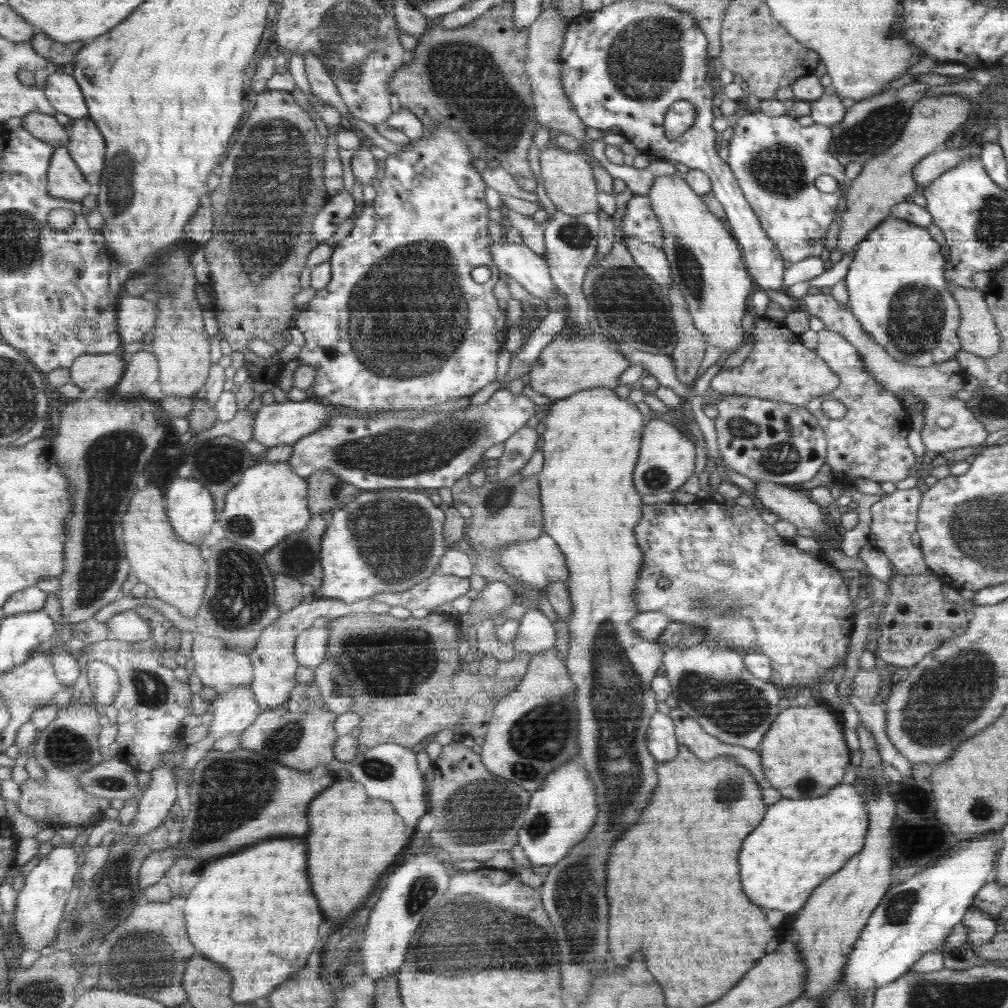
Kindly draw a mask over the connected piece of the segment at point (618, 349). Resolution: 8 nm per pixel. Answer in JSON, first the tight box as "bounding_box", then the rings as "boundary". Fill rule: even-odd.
{"bounding_box":[529,329,631,399],"boundary":[[[600,329],[590,337],[566,338],[560,336],[550,342],[536,359],[529,372],[530,388],[548,398],[563,399],[584,389],[608,387],[615,389],[619,376],[631,366],[626,349],[618,342],[611,342]]]}

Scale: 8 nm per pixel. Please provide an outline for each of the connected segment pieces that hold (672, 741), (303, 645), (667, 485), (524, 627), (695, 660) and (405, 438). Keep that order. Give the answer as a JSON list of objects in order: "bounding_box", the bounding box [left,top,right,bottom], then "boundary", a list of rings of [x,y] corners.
[{"bounding_box":[647,712,680,762],"boundary":[[[656,712],[651,716],[647,741],[651,755],[658,762],[672,760],[680,746],[675,736],[675,721],[662,712]]]},{"bounding_box":[295,617,329,670],"boundary":[[[328,617],[319,619],[307,631],[299,635],[295,656],[299,664],[314,670],[326,657],[329,639]]]},{"bounding_box":[636,418,700,504],"boundary":[[[652,418],[648,432],[644,432],[644,448],[639,448],[640,464],[636,464],[636,487],[640,494],[648,496],[648,504],[664,504],[676,500],[676,492],[696,476],[696,464],[700,464],[700,448],[696,448],[696,438],[684,432],[686,427],[677,427],[676,422]]]},{"bounding_box":[513,600,556,655],"boundary":[[[524,600],[522,604],[527,607],[527,611],[519,620],[513,650],[535,655],[554,647],[556,633],[553,622],[534,603]]]},{"bounding_box":[663,643,780,750],"boundary":[[[698,643],[694,646],[669,648],[664,655],[663,665],[672,687],[671,696],[676,699],[676,704],[682,712],[696,720],[707,734],[716,737],[720,742],[756,750],[760,747],[760,742],[768,732],[770,724],[780,712],[778,708],[780,692],[776,686],[772,686],[771,682],[756,678],[754,673],[746,670],[744,655],[743,652],[732,647],[723,645],[711,647]]]},{"bounding_box":[287,388,536,491],"boundary":[[[508,388],[498,389],[484,404],[470,405],[440,413],[434,409],[424,411],[414,419],[398,419],[390,415],[372,419],[350,418],[336,415],[326,427],[319,428],[304,439],[292,445],[293,451],[287,462],[296,473],[308,479],[313,472],[329,470],[342,481],[362,491],[376,491],[380,488],[451,488],[467,476],[490,446],[506,442],[519,428],[525,426],[536,412],[535,401],[523,394],[514,395]]]}]

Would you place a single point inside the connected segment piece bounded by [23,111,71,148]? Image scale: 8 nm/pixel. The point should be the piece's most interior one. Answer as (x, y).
(44, 126)

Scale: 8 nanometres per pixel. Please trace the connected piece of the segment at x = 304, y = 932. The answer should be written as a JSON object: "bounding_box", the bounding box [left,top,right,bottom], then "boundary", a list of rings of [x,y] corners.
{"bounding_box":[186,840,322,1002],"boundary":[[[268,840],[236,856],[212,862],[186,904],[192,942],[212,960],[224,962],[236,976],[236,1002],[268,996],[276,986],[290,980],[308,960],[318,942],[322,914],[306,878],[306,844],[300,840]]]}

